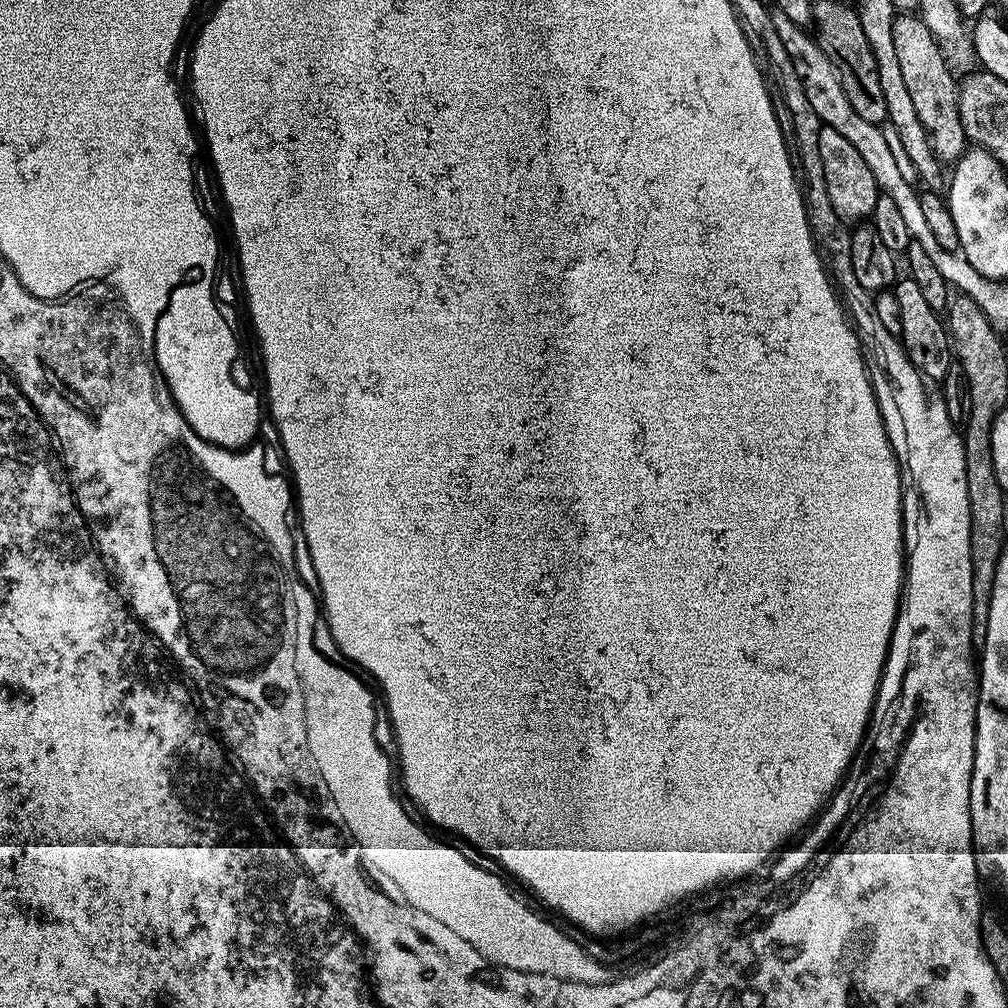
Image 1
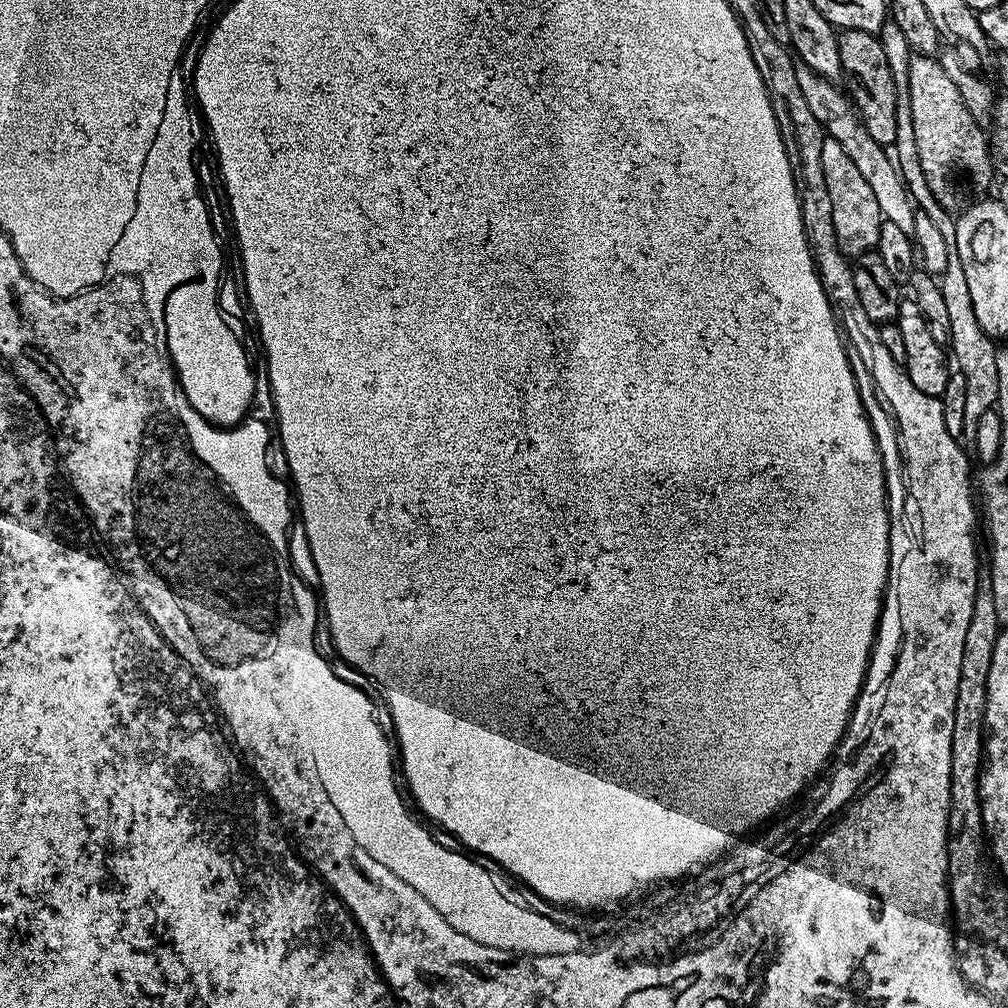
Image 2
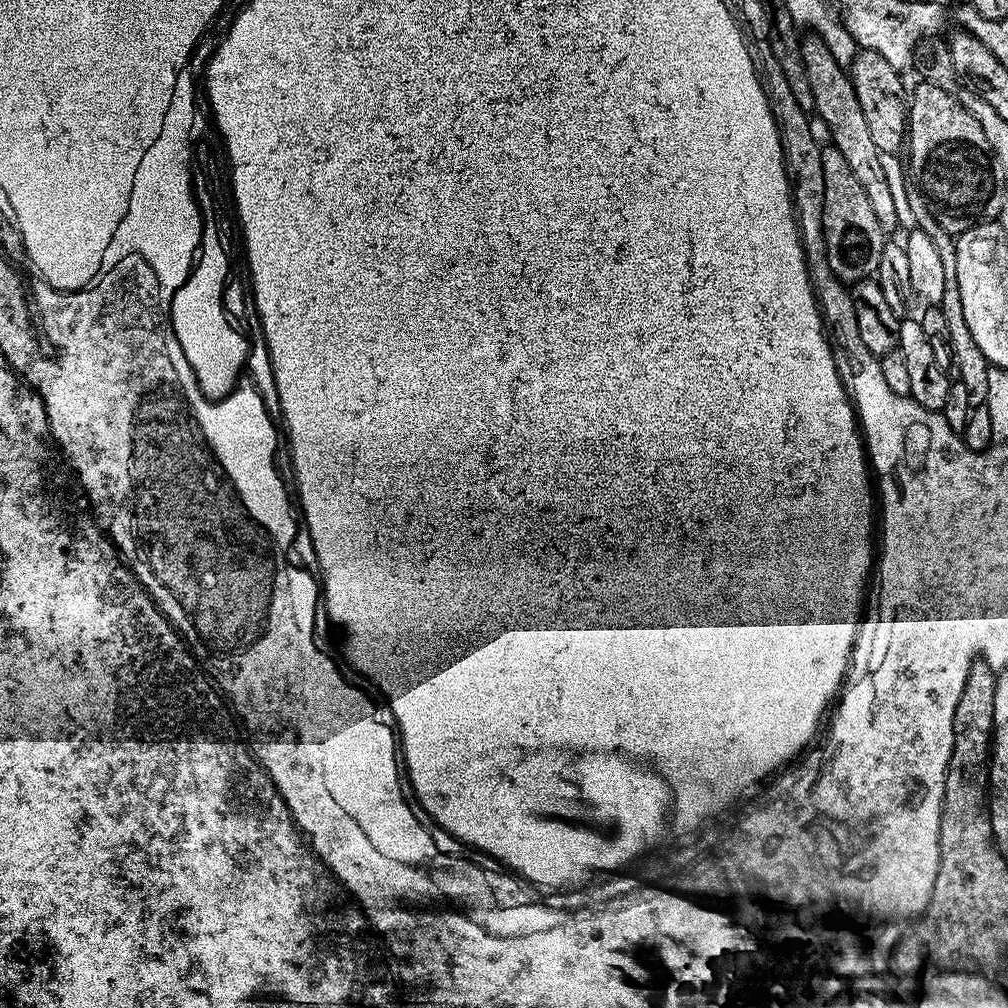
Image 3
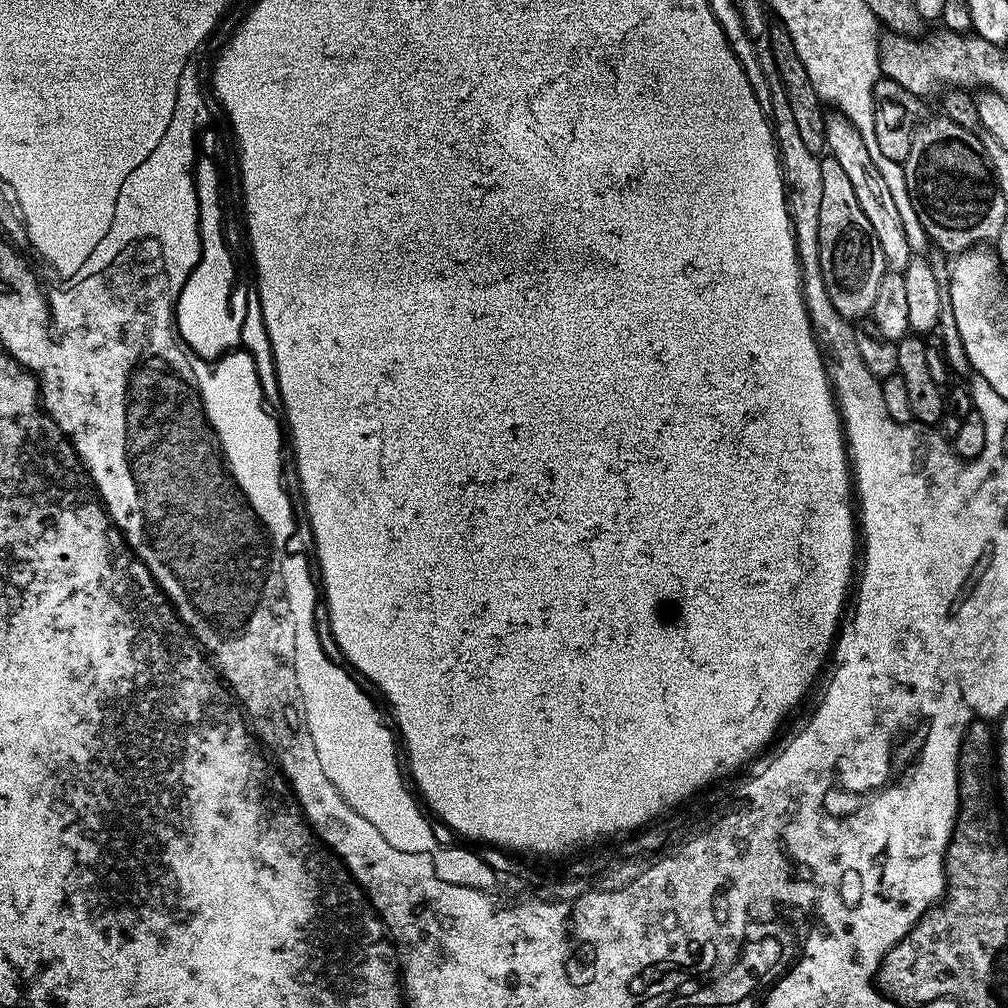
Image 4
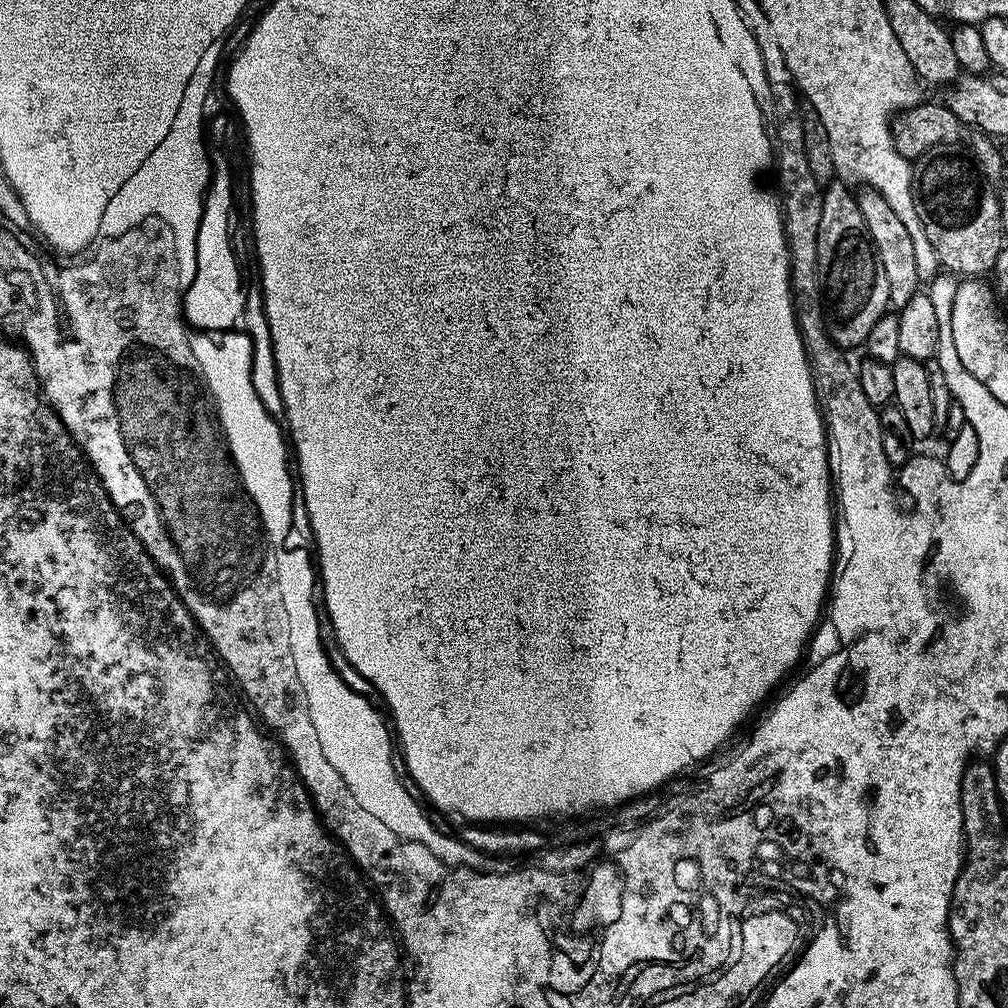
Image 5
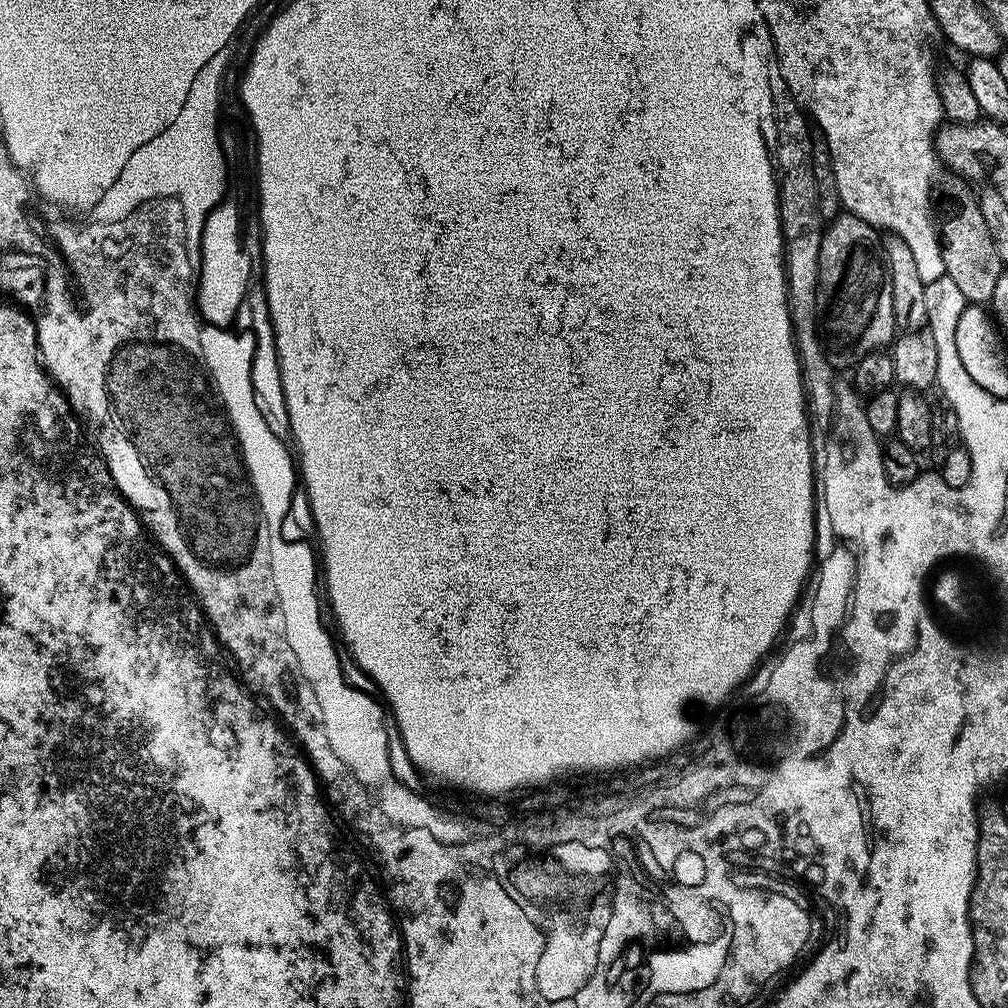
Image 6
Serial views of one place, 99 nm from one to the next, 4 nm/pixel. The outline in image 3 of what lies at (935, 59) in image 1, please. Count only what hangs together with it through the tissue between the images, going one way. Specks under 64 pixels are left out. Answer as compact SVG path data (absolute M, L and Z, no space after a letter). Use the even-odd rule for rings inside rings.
M925 82L918 83L916 89L911 89L910 103L908 106L908 131L906 133L906 153L908 152L908 160L906 156L906 168L910 173L910 180L919 192L928 201L928 206L935 213L937 222L951 235L953 238L961 236L966 230L970 230L976 224L992 222L997 219L1002 210L1002 198L1006 195L1006 178L1002 174L1002 166L998 166L998 158L994 158L994 150L990 150L990 142L986 142L986 134L982 134L982 126L978 126L978 122L974 118L974 114L970 114L964 109L964 105L960 103L955 95L940 90L938 86L927 84Z

